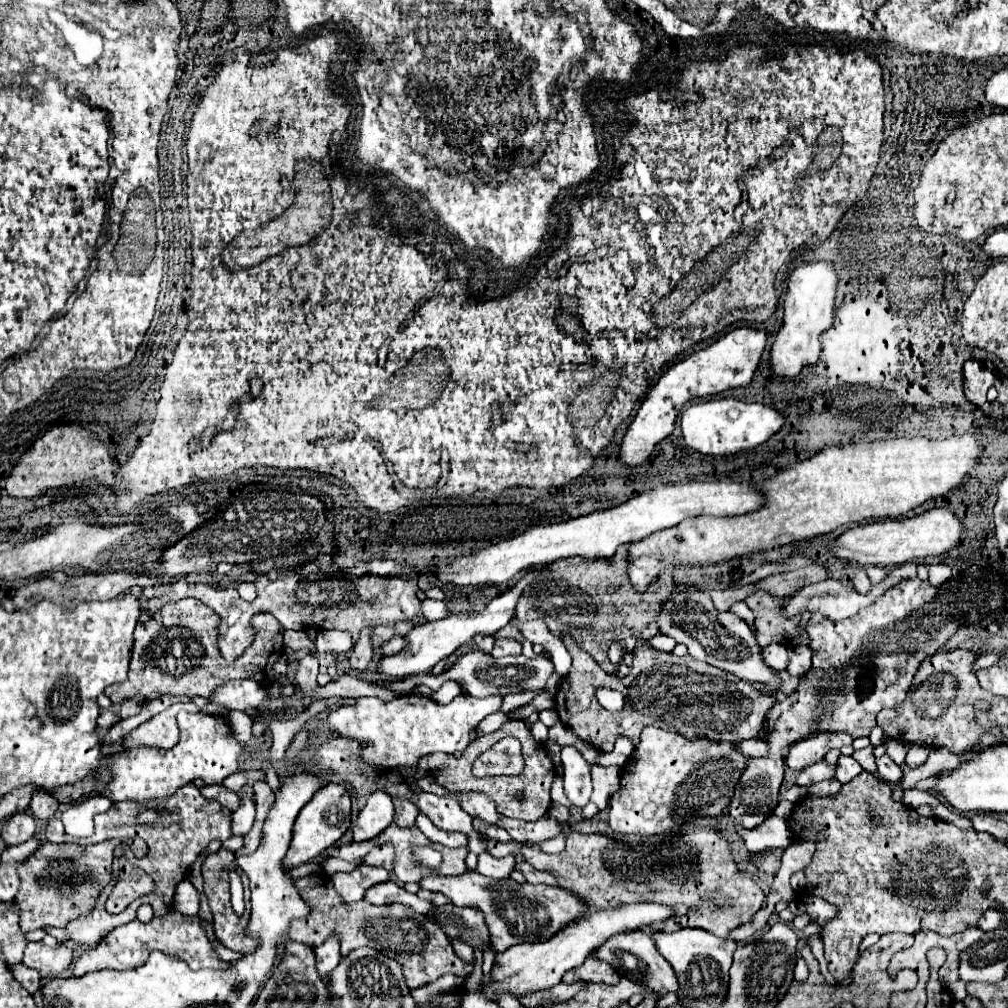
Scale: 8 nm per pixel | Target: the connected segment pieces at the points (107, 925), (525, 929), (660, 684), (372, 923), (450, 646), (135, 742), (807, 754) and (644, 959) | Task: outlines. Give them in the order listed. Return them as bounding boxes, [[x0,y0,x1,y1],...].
[[67,893,137,947],[419,873,589,953],[557,637,775,753],[295,873,473,989],[375,573,533,679],[123,703,199,749],[787,733,853,771],[591,929,679,995]]

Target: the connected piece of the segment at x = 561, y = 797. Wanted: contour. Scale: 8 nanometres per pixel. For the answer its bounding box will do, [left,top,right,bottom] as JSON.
[550,776,572,808]

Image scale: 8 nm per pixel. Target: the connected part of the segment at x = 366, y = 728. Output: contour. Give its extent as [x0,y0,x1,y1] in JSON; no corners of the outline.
[329,693,501,767]

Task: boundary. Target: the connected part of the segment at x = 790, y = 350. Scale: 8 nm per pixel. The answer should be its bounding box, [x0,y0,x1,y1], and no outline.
[771,263,837,377]

